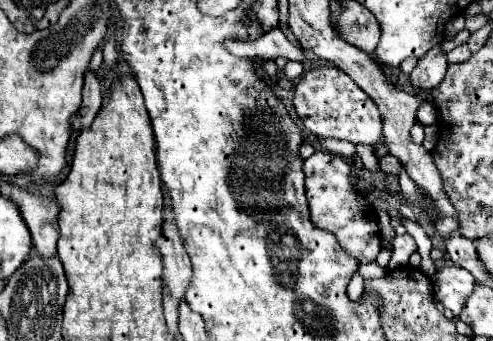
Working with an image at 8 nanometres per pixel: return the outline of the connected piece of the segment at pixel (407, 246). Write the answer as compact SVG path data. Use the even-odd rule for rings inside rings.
M409 234L395 236L395 240L393 240L393 256L391 256L389 264L385 266L385 270L395 270L395 268L401 268L401 266L407 266L409 256L415 250L417 250L417 244Z

